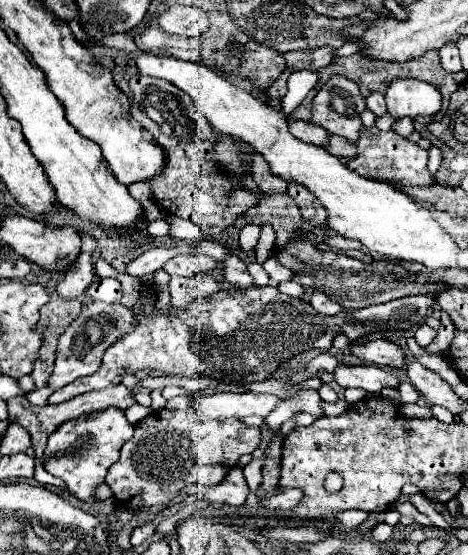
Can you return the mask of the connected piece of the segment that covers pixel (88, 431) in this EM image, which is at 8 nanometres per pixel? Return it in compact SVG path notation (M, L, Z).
M108 408L106 412L84 416L84 420L72 420L72 424L64 424L64 428L56 432L56 436L48 438L48 446L44 450L44 468L52 476L64 480L68 492L74 498L84 502L98 502L92 496L92 490L104 482L108 468L120 458L120 448L124 440L132 438L132 428L134 426L118 408Z

